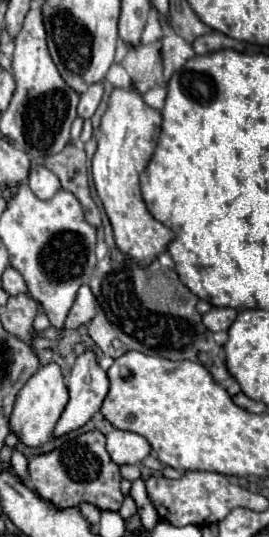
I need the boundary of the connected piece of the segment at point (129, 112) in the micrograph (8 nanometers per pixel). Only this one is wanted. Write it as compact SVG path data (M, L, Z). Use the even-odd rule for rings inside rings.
M116 88L110 96L106 114L102 116L98 150L92 158L94 186L110 218L116 246L120 252L126 252L132 260L136 260L136 264L142 264L142 268L150 266L160 254L164 254L168 244L174 240L174 232L150 216L138 184L138 176L144 172L150 156L154 154L160 124L160 112L146 106L136 90Z

